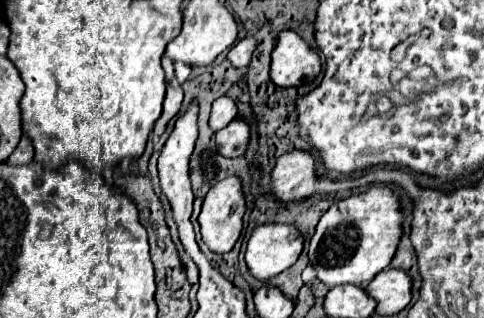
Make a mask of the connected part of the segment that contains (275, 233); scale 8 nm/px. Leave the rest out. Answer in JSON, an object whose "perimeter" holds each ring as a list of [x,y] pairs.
{"perimeter":[[[264,224],[254,230],[246,248],[246,266],[250,274],[268,282],[288,270],[302,252],[302,236],[292,224]]]}

